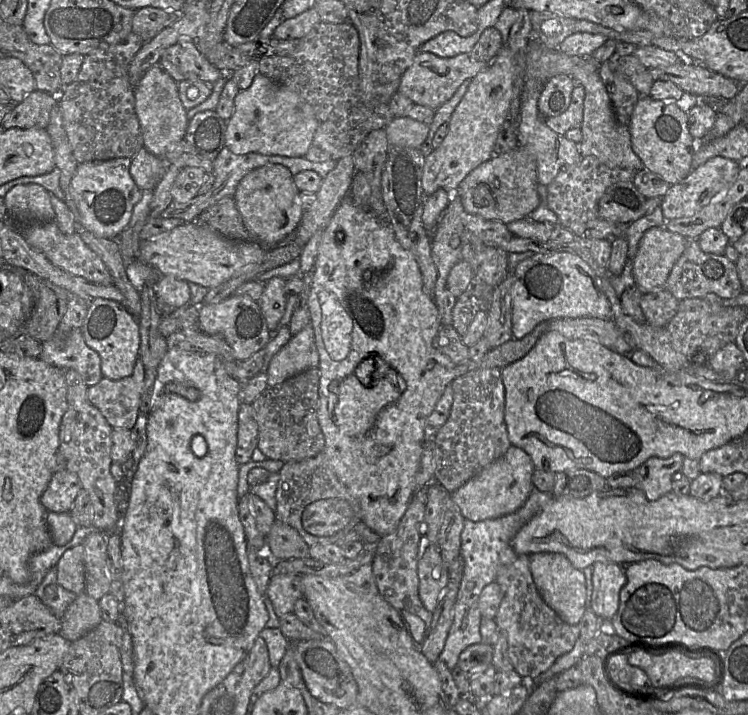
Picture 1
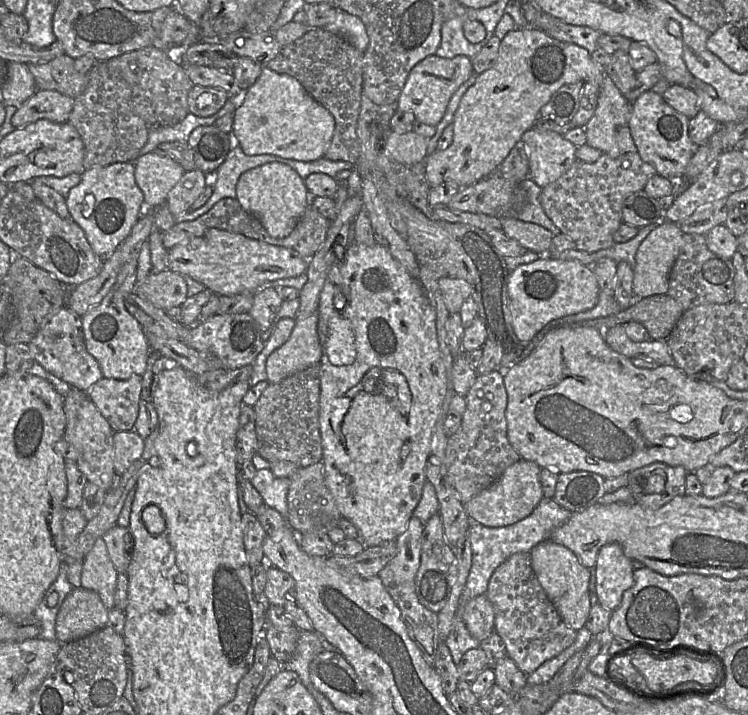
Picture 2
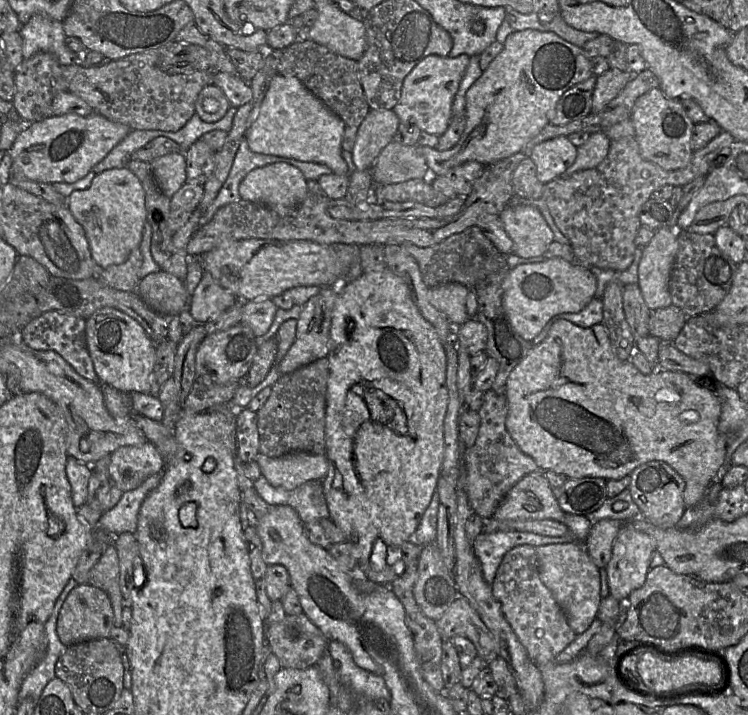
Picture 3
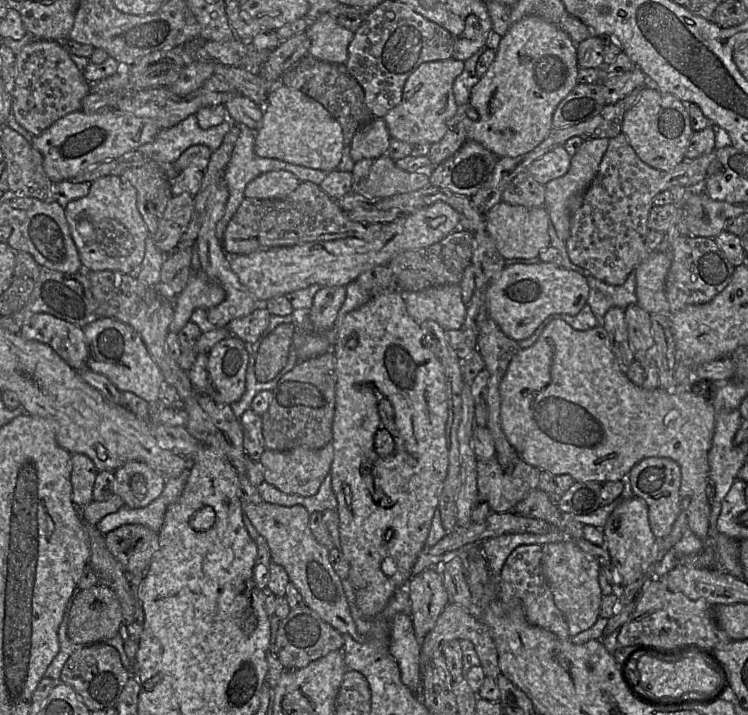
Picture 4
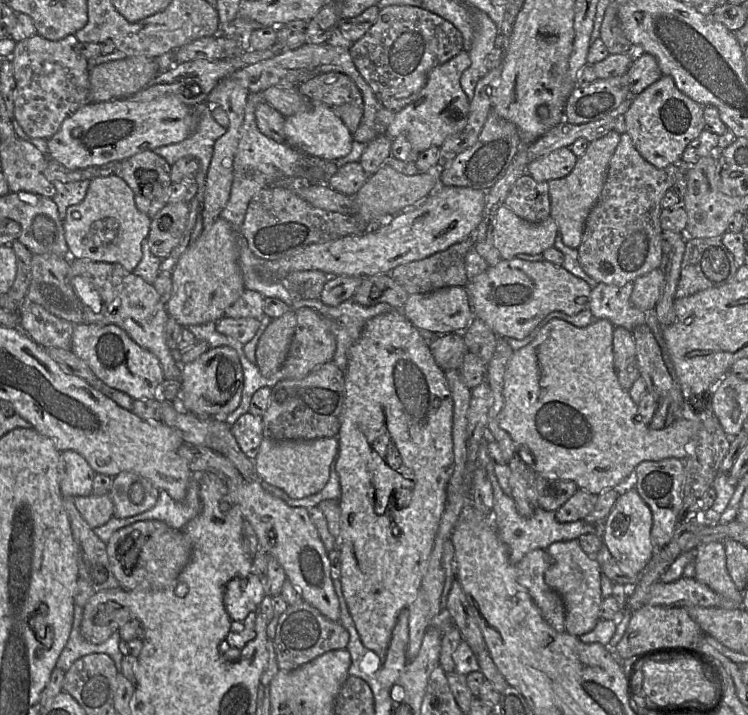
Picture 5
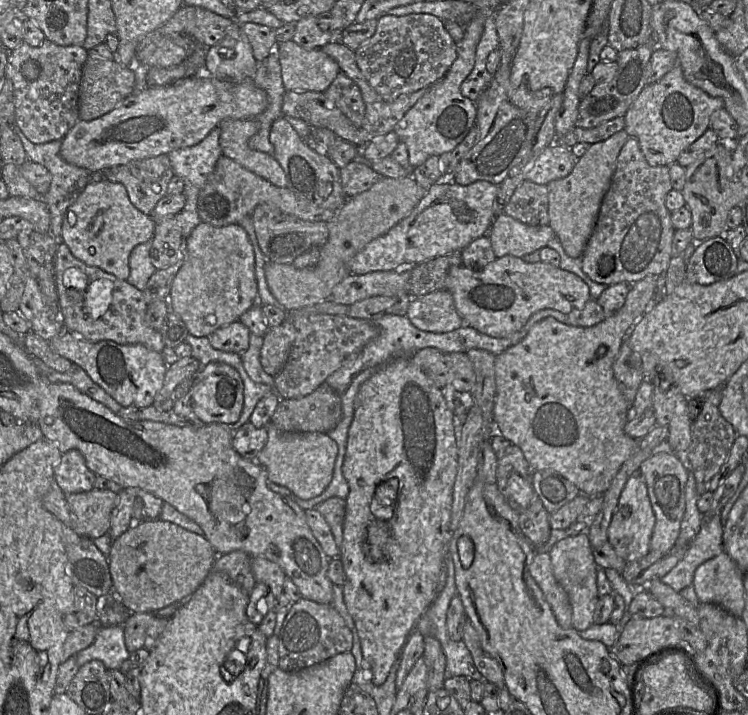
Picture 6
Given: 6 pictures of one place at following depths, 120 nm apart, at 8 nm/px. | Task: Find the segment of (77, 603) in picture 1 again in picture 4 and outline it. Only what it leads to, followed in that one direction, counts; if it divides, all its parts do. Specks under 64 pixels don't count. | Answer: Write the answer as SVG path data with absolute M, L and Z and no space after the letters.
M102 585L80 590L70 608L67 636L74 644L105 643L122 624L122 612L115 593Z

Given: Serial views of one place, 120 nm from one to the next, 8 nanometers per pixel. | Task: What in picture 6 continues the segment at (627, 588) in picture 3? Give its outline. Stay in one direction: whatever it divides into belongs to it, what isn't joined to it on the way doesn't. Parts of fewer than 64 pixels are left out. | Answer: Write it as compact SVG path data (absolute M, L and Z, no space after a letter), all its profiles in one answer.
M640 473L626 482L607 530L608 542L626 562L643 558L650 552L650 540L655 525L655 514L648 496L647 485Z

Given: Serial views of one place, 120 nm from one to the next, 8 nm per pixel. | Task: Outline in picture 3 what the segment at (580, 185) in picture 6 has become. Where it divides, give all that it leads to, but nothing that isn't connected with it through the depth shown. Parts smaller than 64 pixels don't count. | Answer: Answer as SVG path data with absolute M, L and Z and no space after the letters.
M593 133L588 140L577 147L577 155L574 163L567 168L561 177L570 175L598 166L607 156L611 140L605 133Z

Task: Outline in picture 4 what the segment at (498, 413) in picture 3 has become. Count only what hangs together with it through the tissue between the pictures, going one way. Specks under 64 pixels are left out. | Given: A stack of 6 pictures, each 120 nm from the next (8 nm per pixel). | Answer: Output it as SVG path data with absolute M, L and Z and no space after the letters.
M497 458L478 460L479 499L486 501L492 512L512 511L531 491L538 489L541 472L522 459L512 473L507 473Z

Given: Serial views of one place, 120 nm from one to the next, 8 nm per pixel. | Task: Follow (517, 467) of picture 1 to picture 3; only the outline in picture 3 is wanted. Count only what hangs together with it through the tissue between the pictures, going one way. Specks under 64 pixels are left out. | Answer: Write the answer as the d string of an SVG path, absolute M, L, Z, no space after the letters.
M538 470L524 476L511 488L492 517L498 520L555 520L563 523L565 512L560 509L543 471Z

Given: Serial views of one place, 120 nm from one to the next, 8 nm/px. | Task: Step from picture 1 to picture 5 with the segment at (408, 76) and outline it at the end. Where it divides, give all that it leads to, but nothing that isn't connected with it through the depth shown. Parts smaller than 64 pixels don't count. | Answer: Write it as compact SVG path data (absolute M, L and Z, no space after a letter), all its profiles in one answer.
M462 49L449 61L434 67L428 73L426 84L420 90L416 98L395 113L392 122L387 127L385 135L391 139L404 136L411 144L413 150L419 154L431 146L440 147L446 138L461 132L468 121L470 101L460 86L460 77L469 66L470 58L468 52Z

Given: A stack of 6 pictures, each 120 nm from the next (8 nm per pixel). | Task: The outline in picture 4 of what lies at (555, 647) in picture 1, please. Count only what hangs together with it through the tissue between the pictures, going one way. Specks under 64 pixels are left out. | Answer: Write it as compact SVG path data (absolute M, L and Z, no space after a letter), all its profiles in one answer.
M522 545L515 548L506 559L500 580L508 583L514 590L514 594L521 600L527 621L534 626L548 630L559 638L569 640L568 624L556 607L553 595L545 581L541 568L542 546Z

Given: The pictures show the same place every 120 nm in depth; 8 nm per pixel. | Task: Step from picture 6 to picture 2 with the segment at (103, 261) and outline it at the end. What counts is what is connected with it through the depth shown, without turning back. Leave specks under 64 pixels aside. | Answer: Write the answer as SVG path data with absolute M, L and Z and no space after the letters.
M118 162L107 166L97 166L85 170L78 185L71 188L66 204L71 219L83 229L92 250L102 259L109 258L119 245L129 236L132 228L141 217L144 195L135 181L133 162Z

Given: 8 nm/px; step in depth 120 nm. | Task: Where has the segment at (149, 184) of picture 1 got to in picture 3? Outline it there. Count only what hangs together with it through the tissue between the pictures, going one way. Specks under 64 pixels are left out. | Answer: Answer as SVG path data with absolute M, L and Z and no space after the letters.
M183 152L156 158L150 162L150 167L159 189L168 198L186 183L186 161Z

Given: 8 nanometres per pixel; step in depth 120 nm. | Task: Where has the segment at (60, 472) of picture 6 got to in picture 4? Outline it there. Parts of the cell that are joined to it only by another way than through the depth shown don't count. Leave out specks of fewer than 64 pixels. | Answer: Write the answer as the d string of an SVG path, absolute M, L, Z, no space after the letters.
M71 454L71 499L78 509L92 502L93 486L98 470L84 454Z

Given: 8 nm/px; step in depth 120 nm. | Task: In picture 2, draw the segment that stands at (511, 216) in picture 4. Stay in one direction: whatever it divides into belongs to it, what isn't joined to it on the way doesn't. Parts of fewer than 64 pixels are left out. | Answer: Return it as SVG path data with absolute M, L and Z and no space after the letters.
M514 217L500 219L504 232L528 251L536 252L539 255L549 253L554 237L550 230L539 224L525 222Z

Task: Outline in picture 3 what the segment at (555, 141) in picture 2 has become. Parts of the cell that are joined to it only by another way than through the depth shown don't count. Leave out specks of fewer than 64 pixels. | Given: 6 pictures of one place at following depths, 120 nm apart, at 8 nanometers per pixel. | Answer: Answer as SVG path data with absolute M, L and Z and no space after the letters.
M558 136L537 144L530 155L540 182L547 184L561 177L575 161L577 147L566 136Z

